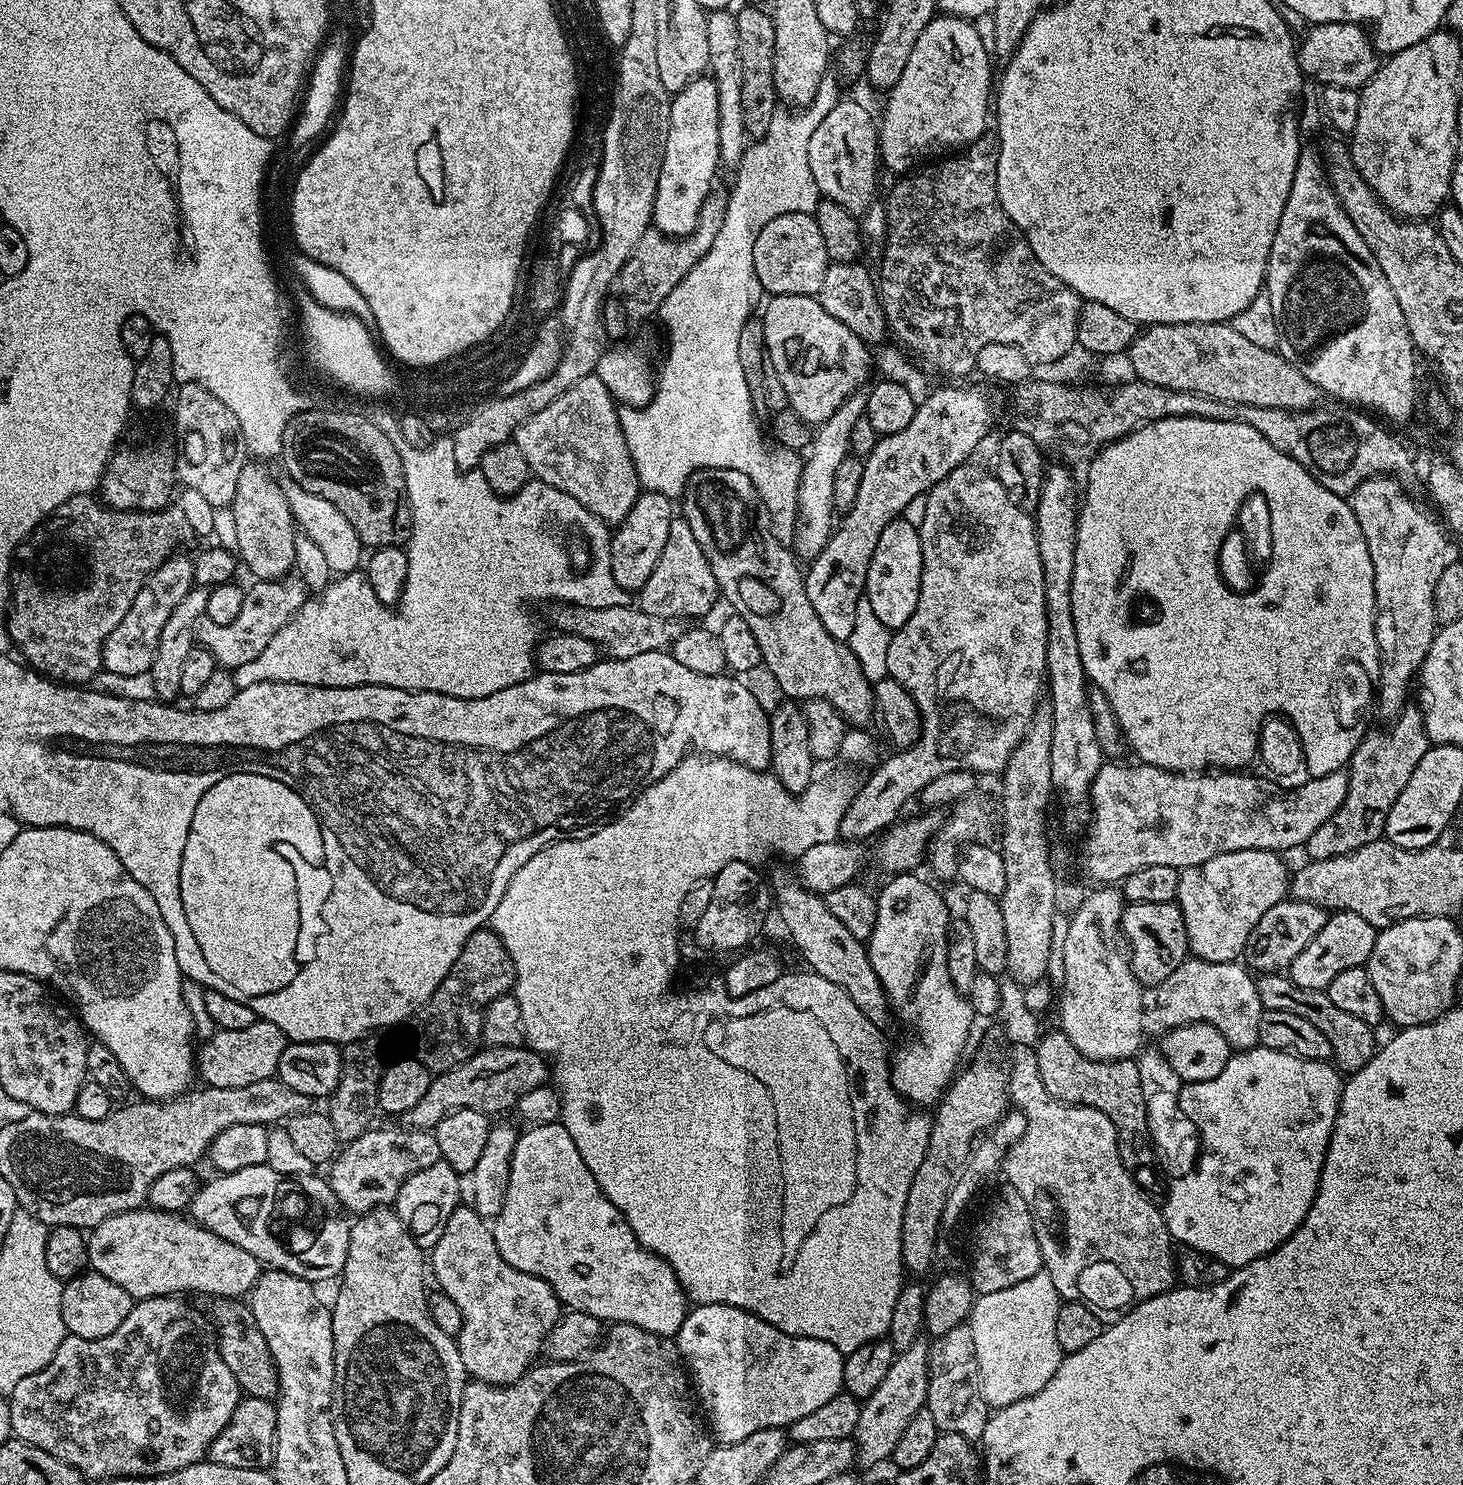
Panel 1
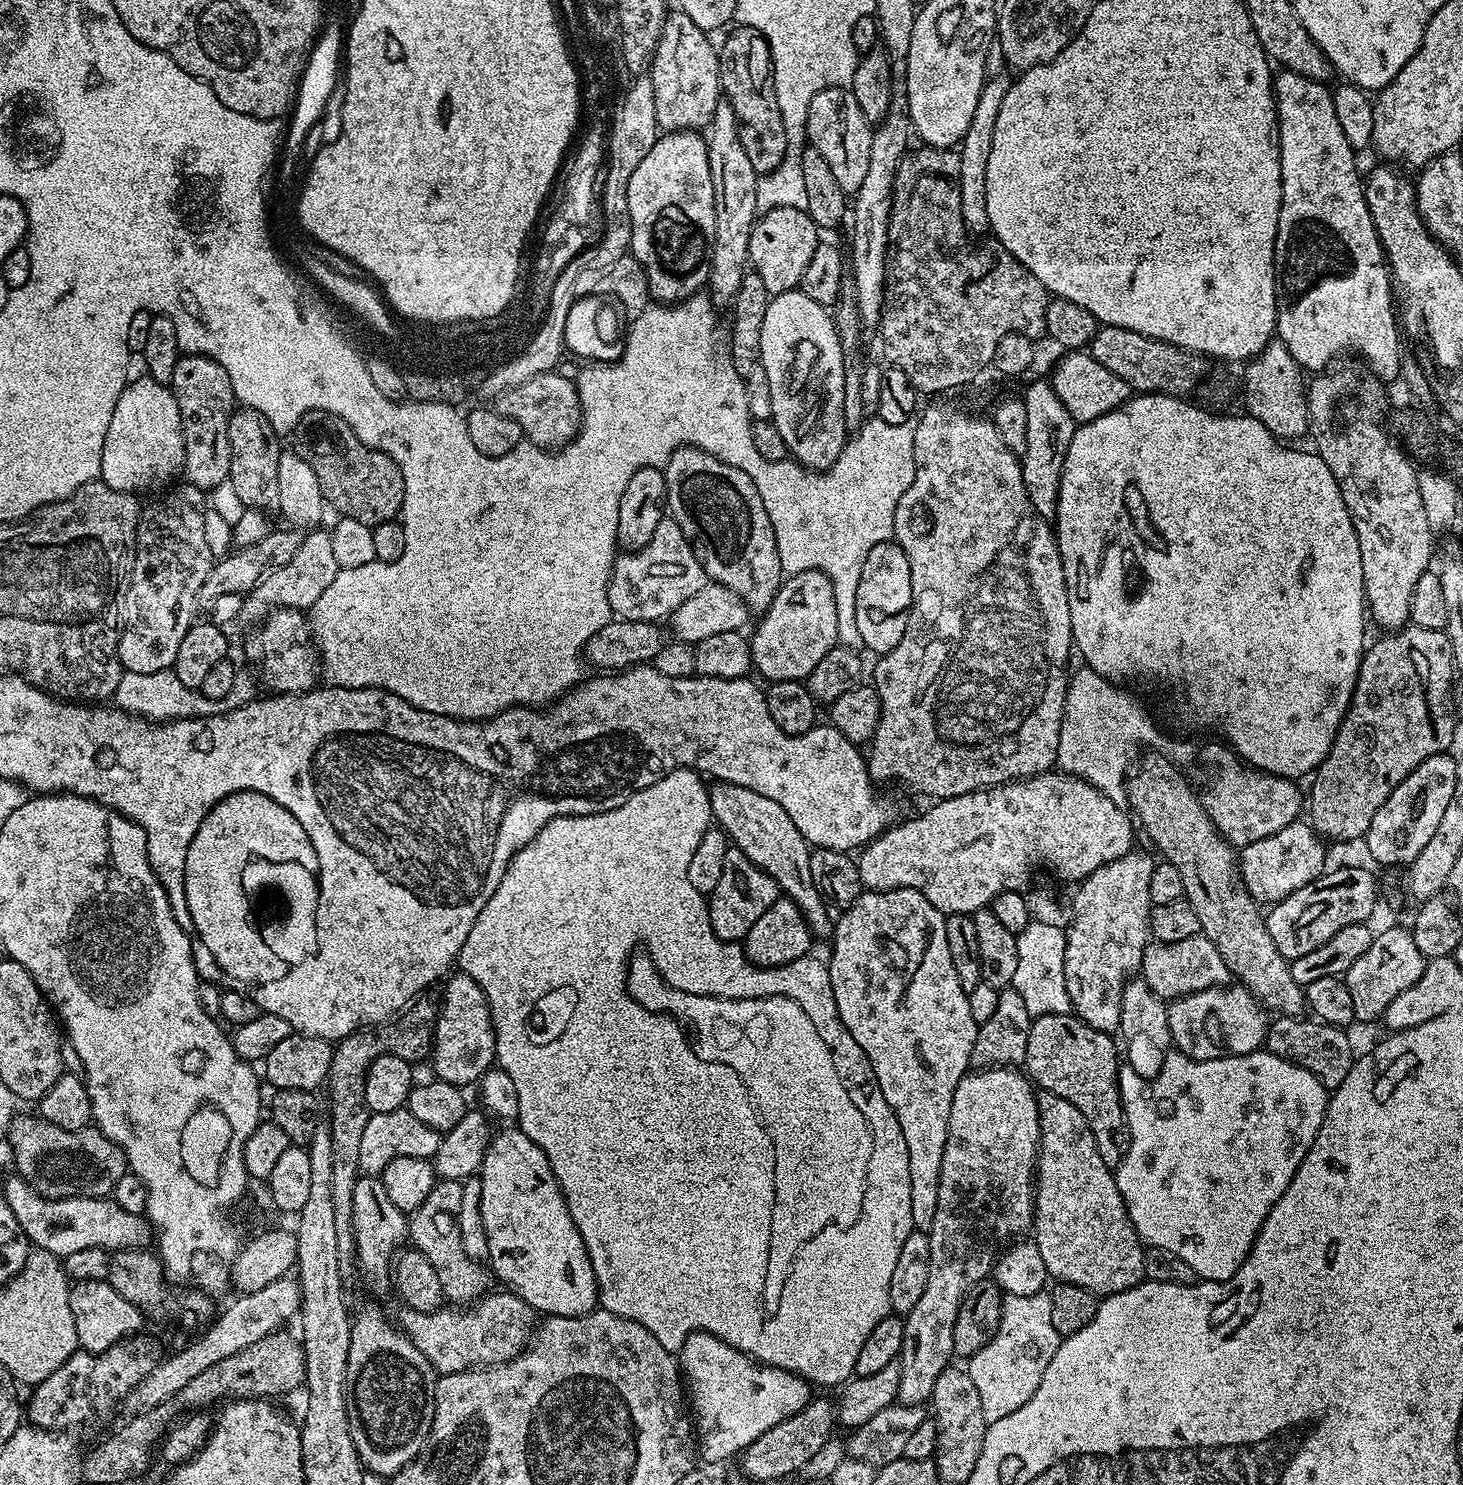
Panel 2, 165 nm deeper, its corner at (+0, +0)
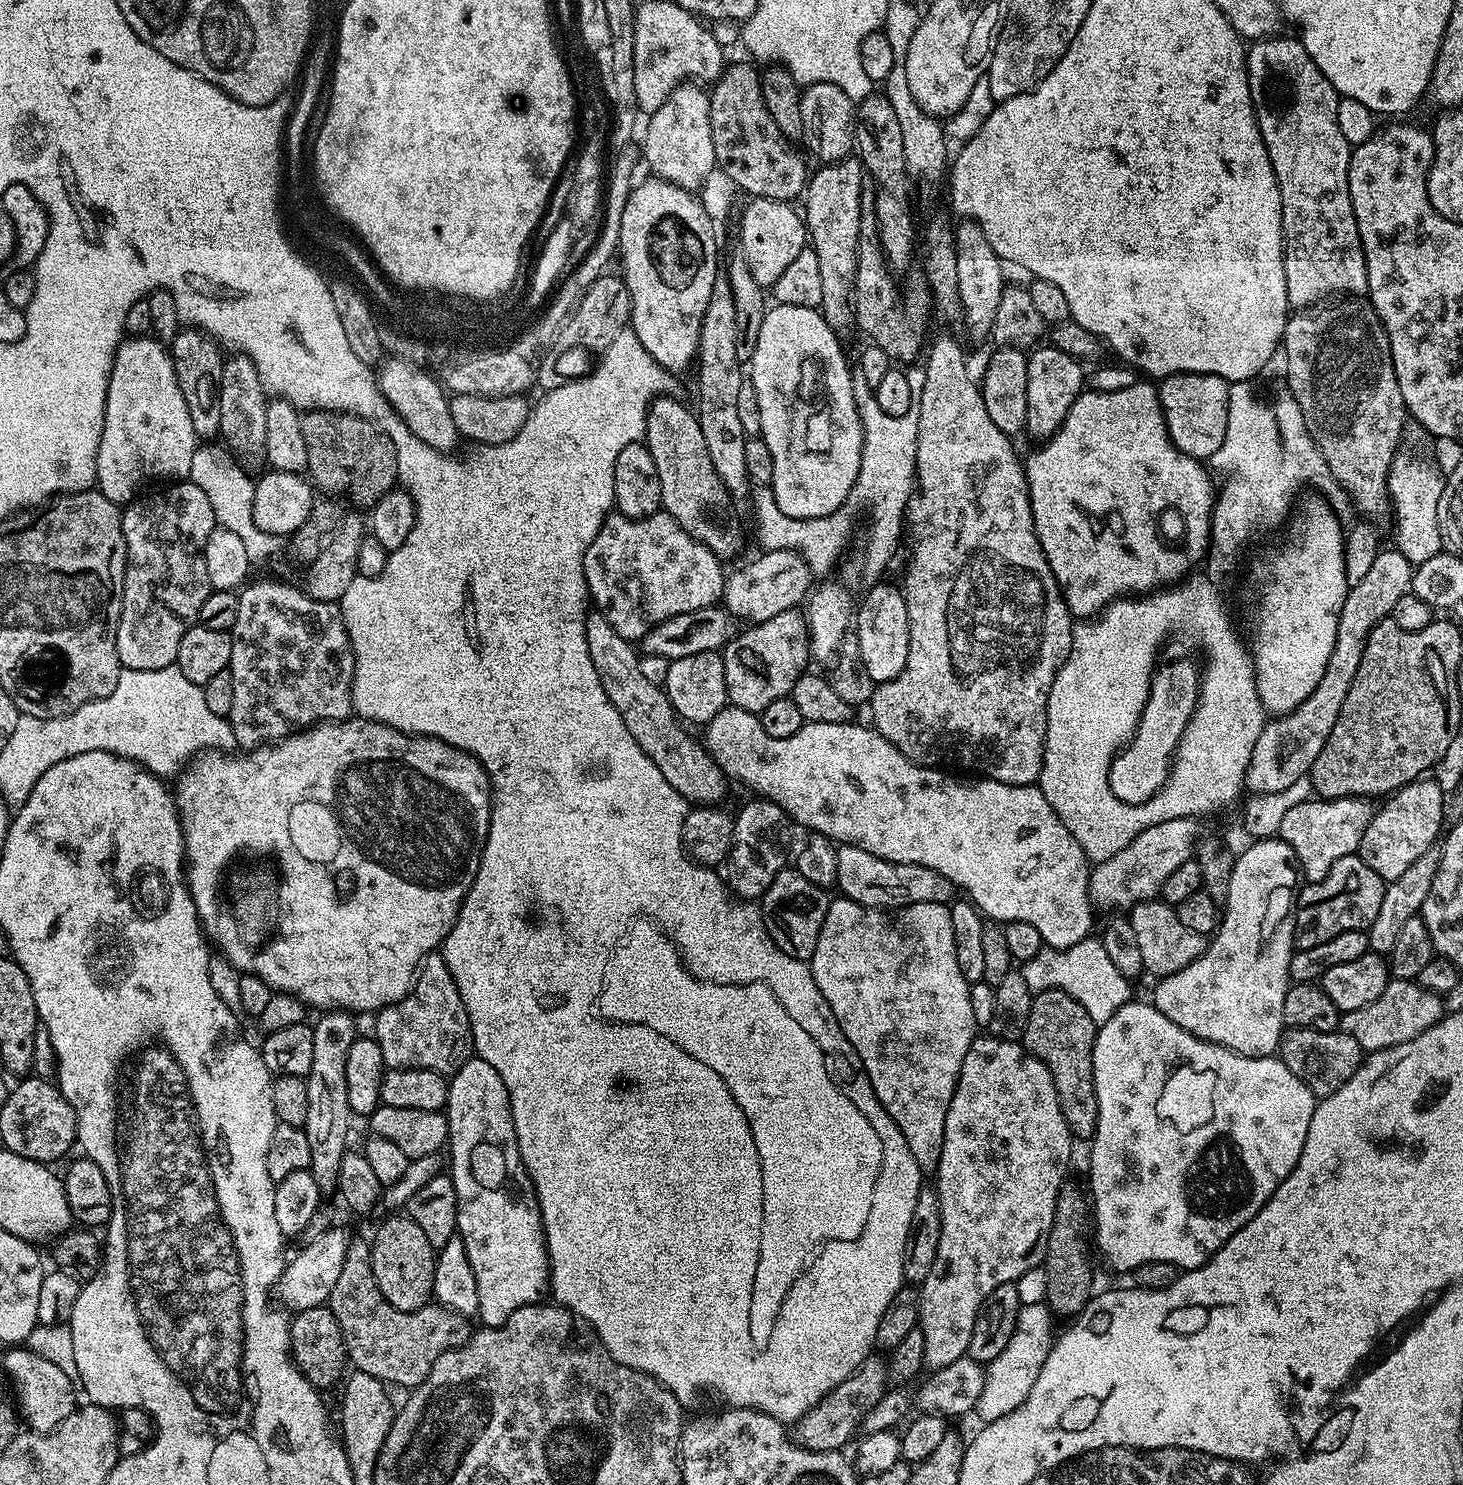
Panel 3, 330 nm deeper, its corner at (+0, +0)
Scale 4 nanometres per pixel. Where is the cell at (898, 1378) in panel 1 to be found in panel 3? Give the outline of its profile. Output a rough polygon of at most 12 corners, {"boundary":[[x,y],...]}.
{"boundary":[[977,1035],[934,1173],[925,1365],[1044,1263],[1072,1160],[1054,1078]]}

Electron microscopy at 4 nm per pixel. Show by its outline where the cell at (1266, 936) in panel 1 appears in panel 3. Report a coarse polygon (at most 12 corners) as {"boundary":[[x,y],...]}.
{"boundary":[[1359,855],[1301,887],[1297,949],[1378,918],[1386,882]]}

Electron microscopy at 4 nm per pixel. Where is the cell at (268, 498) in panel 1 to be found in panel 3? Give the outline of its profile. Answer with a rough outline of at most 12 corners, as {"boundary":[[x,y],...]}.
{"boundary":[[248,356],[218,377],[220,426],[237,457],[264,456],[269,393]]}

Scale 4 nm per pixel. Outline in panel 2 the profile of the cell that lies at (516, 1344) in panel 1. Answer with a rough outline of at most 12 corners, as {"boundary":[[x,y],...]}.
{"boundary":[[440,1180],[411,1213],[408,1236],[434,1266],[445,1301],[485,1295],[481,1261],[456,1221],[463,1183]]}

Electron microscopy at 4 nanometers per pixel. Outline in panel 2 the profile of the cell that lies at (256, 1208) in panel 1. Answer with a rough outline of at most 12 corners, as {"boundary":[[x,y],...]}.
{"boundary":[[19,1174],[2,1195],[36,1248],[147,1249],[152,1228],[112,1198],[47,1200]]}

